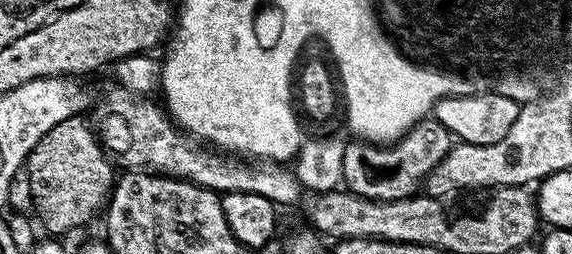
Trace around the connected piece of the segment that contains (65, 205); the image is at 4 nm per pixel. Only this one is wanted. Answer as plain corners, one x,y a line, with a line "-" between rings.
81,116
69,117
64,123
56,123
56,127
52,127
52,131
48,131
48,135
44,135
44,139
40,139
40,143
36,143
36,147
30,156
26,158
26,163
24,168
28,171
28,179
30,180
30,186
32,187
32,199
34,200
33,212
38,213
37,220
40,222
42,220
42,225
47,229
47,234
50,235
62,235
58,233
70,233
73,229
78,229
81,225
86,225
94,216
101,214
103,212
104,206
107,204
108,198
113,190
114,183
116,180
116,169
112,164
111,158
108,156
105,149
103,149
102,144
98,142
98,134
89,124
86,125
82,122
83,118

